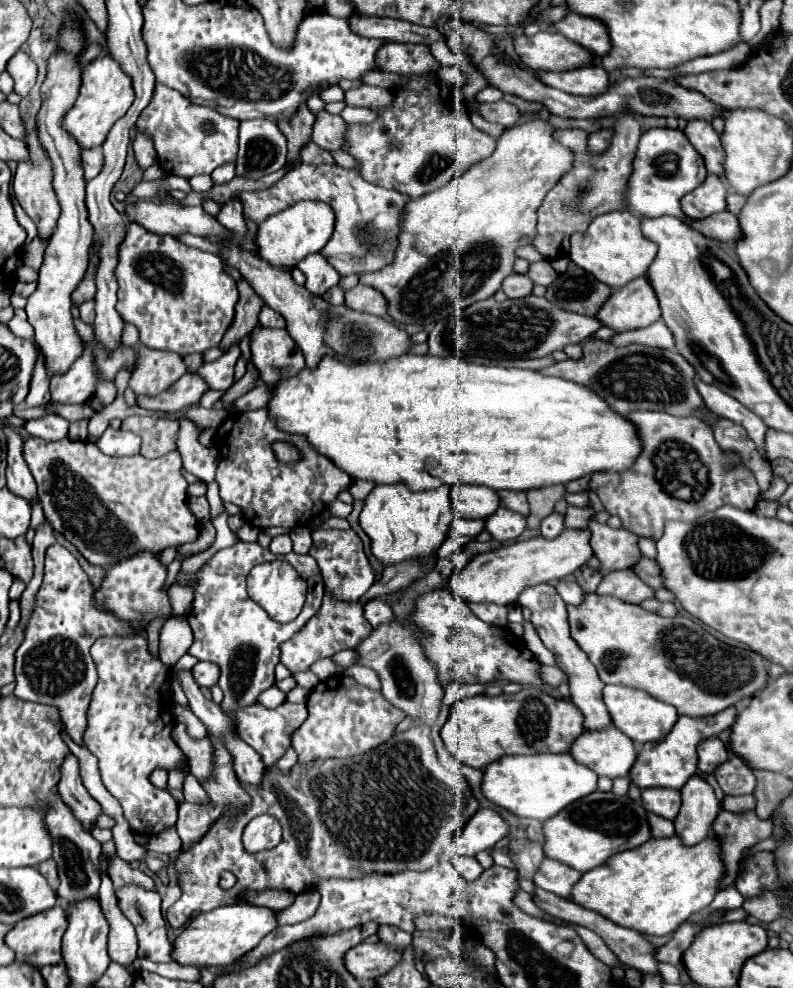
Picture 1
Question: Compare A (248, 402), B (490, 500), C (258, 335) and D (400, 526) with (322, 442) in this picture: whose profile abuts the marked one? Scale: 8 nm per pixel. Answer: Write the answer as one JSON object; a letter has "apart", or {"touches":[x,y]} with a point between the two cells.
{"A":{"touches":[272,396]},"B":{"touches":[474,485]},"C":{"touches":[289,377]},"D":{"touches":[412,488]}}

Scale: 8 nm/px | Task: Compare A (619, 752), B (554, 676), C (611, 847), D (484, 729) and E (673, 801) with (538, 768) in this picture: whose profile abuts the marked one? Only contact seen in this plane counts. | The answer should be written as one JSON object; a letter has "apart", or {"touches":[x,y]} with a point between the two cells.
{"A":{"touches":[583,764]},"B":"apart","C":{"touches":[569,805]},"D":{"touches":[509,755]},"E":"apart"}

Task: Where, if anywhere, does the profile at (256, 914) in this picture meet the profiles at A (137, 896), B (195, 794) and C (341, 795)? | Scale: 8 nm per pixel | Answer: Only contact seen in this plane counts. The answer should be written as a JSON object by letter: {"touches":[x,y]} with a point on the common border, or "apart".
{"A":{"touches":[172,953]},"B":"apart","C":{"touches":[213,909]}}

